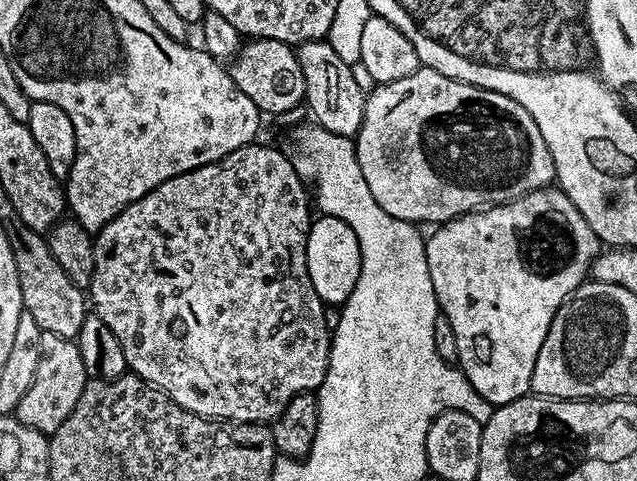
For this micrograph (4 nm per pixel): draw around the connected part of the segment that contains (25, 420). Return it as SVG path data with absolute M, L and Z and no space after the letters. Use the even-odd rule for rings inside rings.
M42 332L40 337L40 365L36 365L36 378L24 393L16 412L16 418L28 429L36 429L44 436L52 436L60 425L64 425L68 413L76 409L76 401L80 401L80 393L84 393L84 385L88 376L84 369L84 360L80 358L77 342L64 337L56 337L56 333Z

